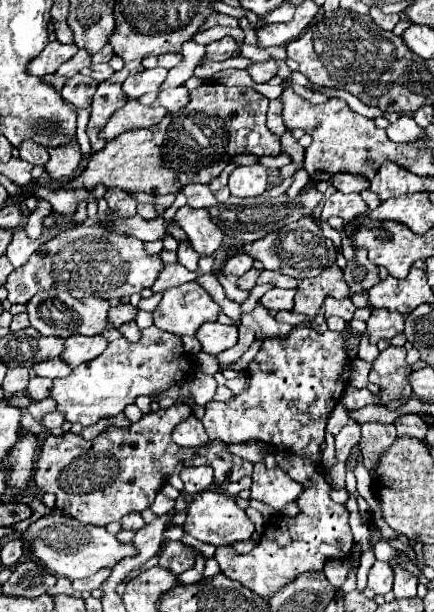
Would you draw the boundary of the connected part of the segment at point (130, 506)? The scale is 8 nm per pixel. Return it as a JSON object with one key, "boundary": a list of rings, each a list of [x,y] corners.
{"boundary":[[[175,404],[167,408],[167,410],[157,410],[151,414],[145,414],[139,422],[131,424],[129,430],[121,430],[121,428],[111,428],[103,434],[99,434],[93,440],[85,440],[81,434],[73,434],[73,432],[63,432],[61,436],[47,436],[39,460],[37,460],[37,470],[35,470],[35,484],[39,486],[39,490],[43,492],[51,492],[57,496],[57,508],[63,510],[63,514],[83,522],[83,524],[95,524],[95,526],[107,526],[109,522],[121,520],[125,514],[137,510],[143,512],[145,508],[151,506],[151,502],[155,500],[157,492],[161,490],[163,482],[173,476],[179,474],[183,470],[183,466],[211,466],[214,470],[214,484],[221,486],[223,482],[237,482],[245,476],[249,476],[253,472],[251,462],[233,456],[227,446],[223,442],[211,442],[207,446],[201,448],[183,448],[177,446],[171,440],[171,430],[177,424],[185,420],[191,414],[191,409],[187,404]]]}

